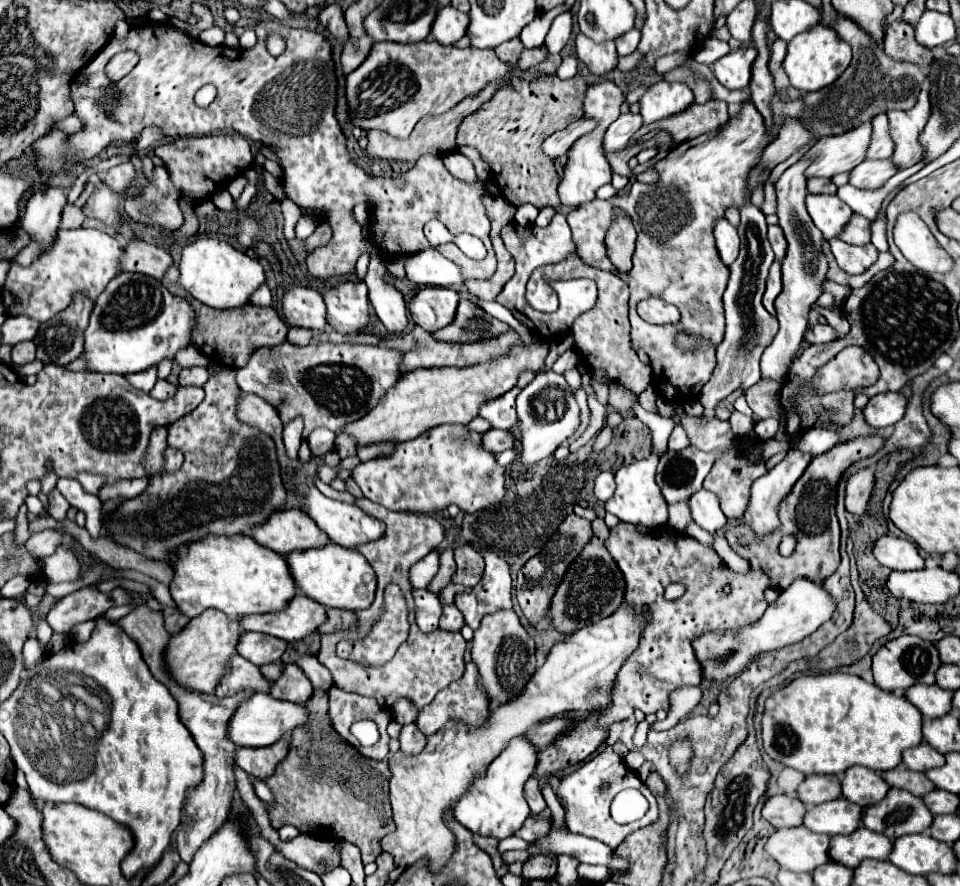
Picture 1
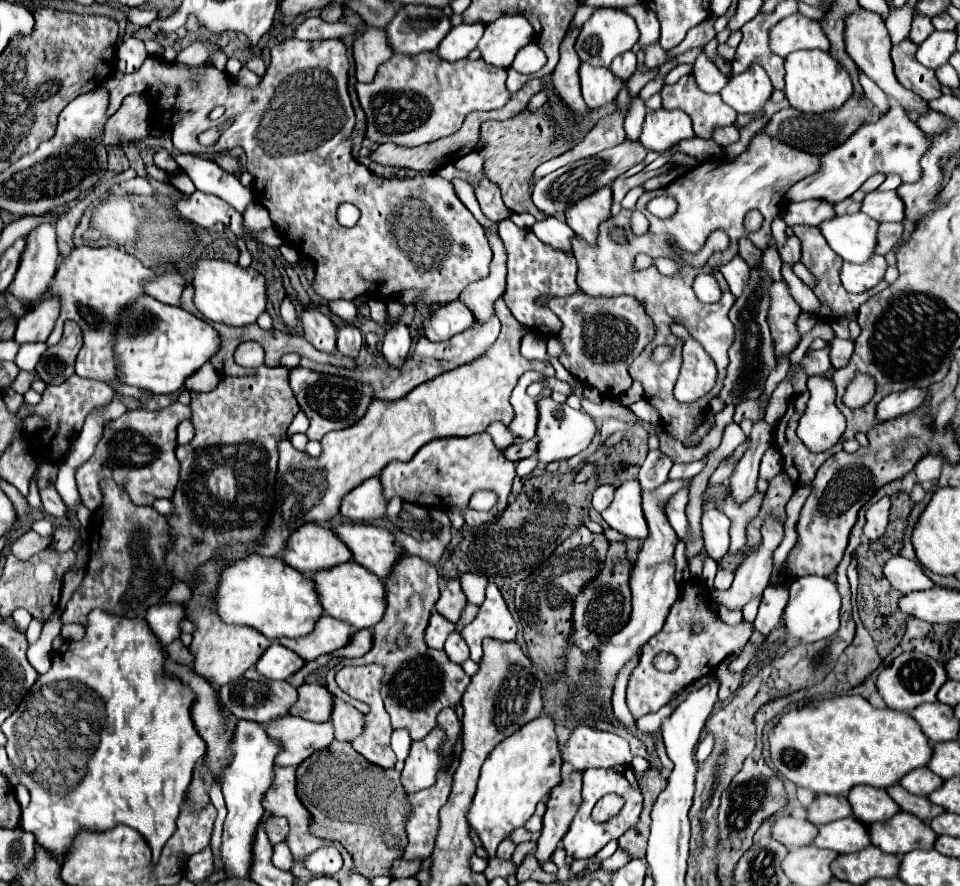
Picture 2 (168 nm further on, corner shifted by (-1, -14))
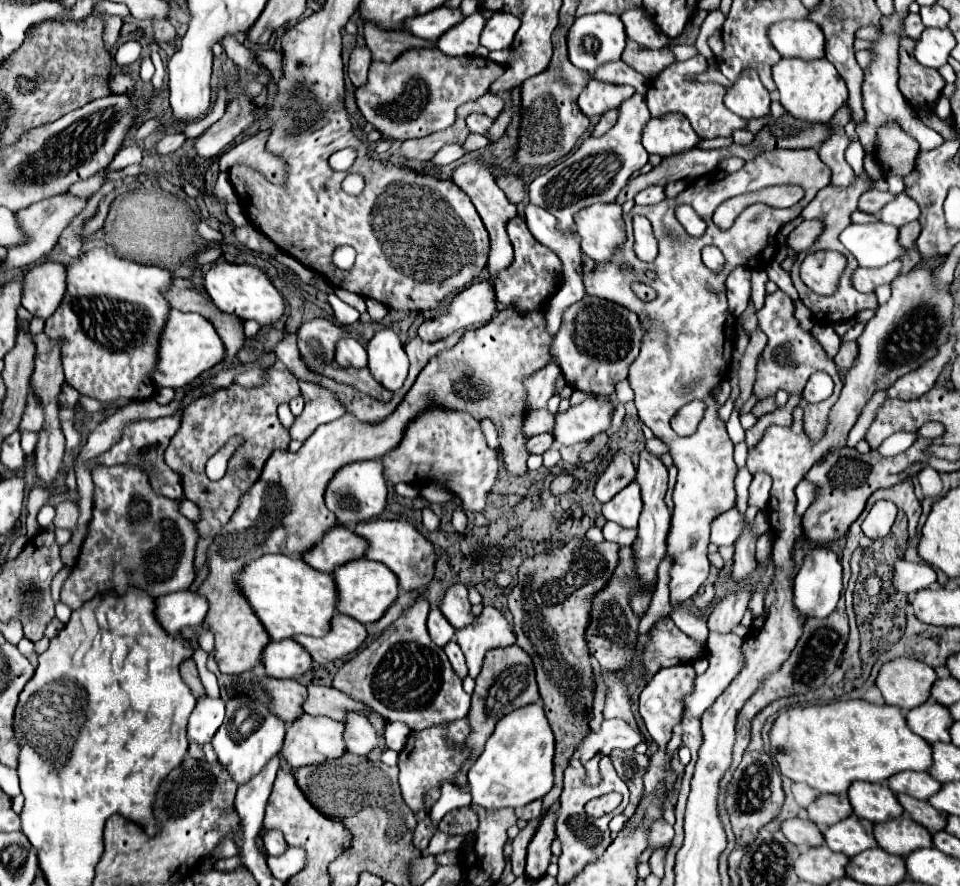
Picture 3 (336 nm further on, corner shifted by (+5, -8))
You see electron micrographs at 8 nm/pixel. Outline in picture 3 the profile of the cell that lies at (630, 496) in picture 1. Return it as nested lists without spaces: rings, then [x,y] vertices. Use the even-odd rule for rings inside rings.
[[[633,482],[625,490],[621,490],[617,496],[613,496],[609,502],[603,504],[603,516],[625,528],[635,528],[641,514],[641,506],[643,506],[641,490],[637,482]]]

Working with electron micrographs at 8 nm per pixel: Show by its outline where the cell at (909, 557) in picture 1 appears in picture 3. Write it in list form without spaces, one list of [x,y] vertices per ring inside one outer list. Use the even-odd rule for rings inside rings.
[[[897,560],[893,568],[895,568],[893,586],[905,594],[915,594],[919,590],[925,590],[937,580],[935,570],[929,564],[915,564],[909,560]]]

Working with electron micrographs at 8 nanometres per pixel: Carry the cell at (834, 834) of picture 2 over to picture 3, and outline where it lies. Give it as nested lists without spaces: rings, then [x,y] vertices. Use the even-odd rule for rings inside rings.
[[[855,814],[845,818],[845,822],[837,822],[829,826],[823,832],[823,836],[825,836],[825,844],[833,852],[841,852],[847,858],[853,858],[859,852],[877,846],[873,836],[873,824],[857,818]]]

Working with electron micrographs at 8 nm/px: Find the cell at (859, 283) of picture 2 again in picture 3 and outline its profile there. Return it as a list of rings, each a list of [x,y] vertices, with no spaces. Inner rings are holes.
[[[893,262],[883,268],[859,268],[853,274],[853,284],[859,292],[875,292],[877,286],[891,284],[895,278],[899,278],[903,274],[901,268],[901,262]]]

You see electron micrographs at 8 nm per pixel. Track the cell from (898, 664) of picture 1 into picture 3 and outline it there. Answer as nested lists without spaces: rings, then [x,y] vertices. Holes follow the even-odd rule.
[[[895,658],[881,666],[877,688],[887,704],[909,712],[929,700],[935,678],[935,670],[925,662],[915,658]]]

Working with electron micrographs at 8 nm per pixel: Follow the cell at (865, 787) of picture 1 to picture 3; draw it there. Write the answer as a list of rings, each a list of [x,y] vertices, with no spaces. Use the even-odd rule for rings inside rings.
[[[853,782],[849,788],[849,802],[853,804],[855,816],[871,820],[875,824],[889,822],[905,812],[895,794],[883,784]]]

